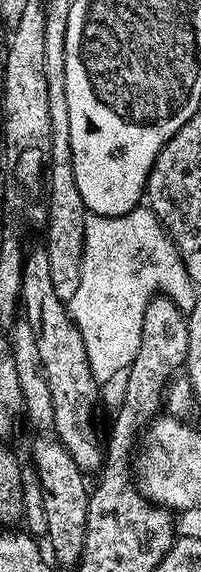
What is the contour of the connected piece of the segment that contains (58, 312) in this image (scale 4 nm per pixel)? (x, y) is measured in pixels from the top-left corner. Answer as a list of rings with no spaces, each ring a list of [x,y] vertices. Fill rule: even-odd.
[[[39,247],[32,253],[30,250],[24,256],[21,293],[21,301],[25,306],[25,319],[35,332],[38,354],[41,355],[41,362],[44,363],[44,373],[52,395],[54,436],[63,444],[65,451],[73,455],[73,463],[77,463],[79,469],[102,470],[105,445],[101,437],[99,441],[99,433],[95,430],[95,400],[99,397],[101,385],[95,380],[87,362],[81,331],[77,331],[71,312],[53,291],[53,279],[49,279],[49,259],[46,248]]]

